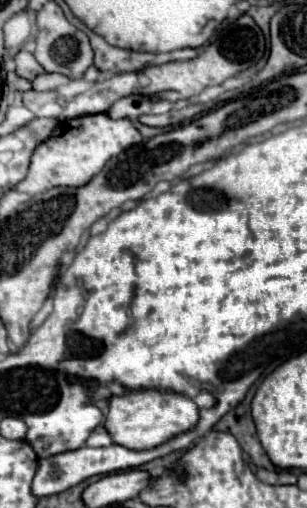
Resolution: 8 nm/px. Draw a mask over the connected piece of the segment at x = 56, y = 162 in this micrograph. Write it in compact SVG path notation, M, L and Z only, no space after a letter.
M96 113L96 115L82 115L76 119L66 119L58 129L40 143L32 155L30 171L24 181L16 185L18 191L24 193L42 193L46 189L66 185L66 187L80 187L94 177L110 157L122 153L124 149L138 145L142 141L142 133L134 127L134 123L124 119L112 119L108 113Z

